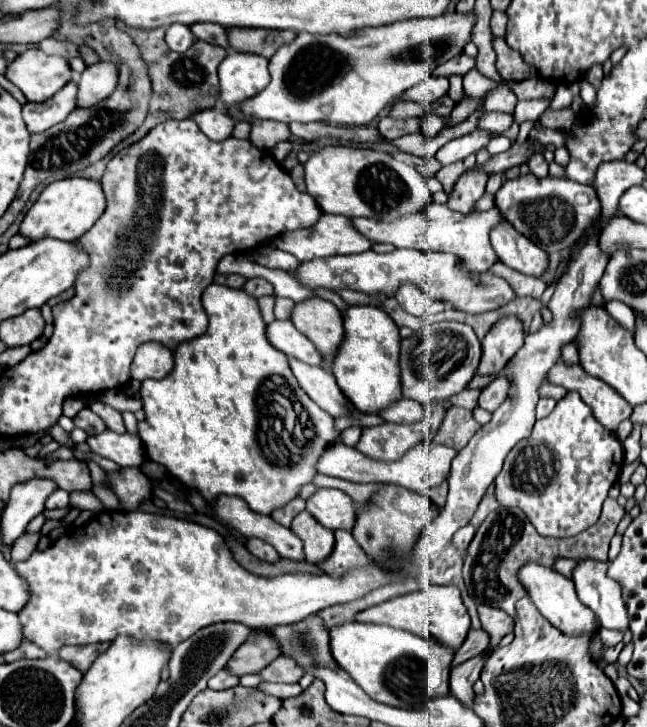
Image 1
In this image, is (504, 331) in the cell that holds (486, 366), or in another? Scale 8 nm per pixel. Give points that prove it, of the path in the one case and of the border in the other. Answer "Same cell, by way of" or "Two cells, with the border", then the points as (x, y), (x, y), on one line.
Same cell, by way of (489, 347)

